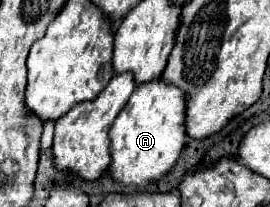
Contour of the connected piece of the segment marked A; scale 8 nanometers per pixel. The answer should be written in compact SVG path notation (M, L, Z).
M162 78L138 84L118 114L110 130L110 140L112 176L134 190L146 190L150 182L170 172L188 140L184 92L174 84L166 84Z

